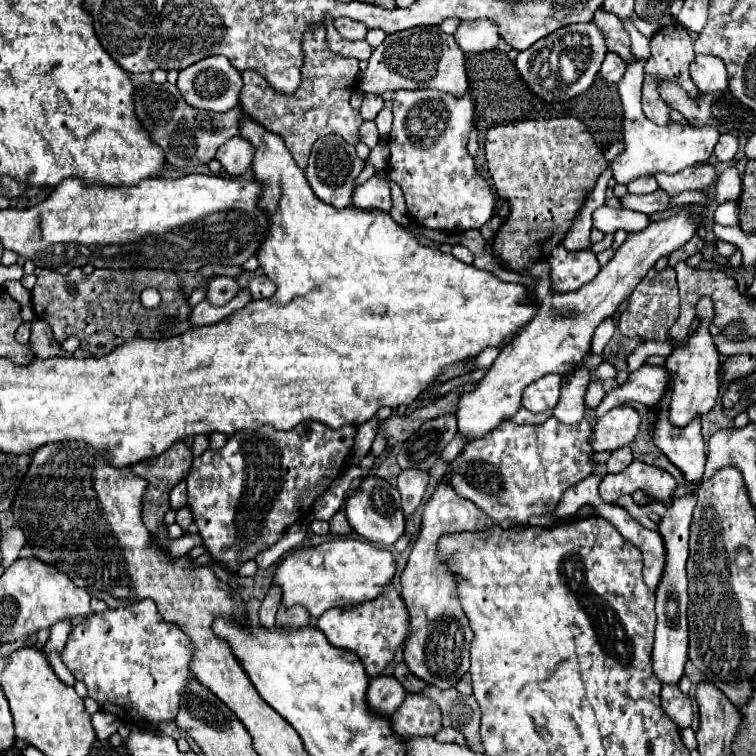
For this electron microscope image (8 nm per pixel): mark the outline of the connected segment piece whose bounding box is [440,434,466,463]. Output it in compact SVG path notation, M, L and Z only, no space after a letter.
M456 434L454 439L446 446L446 449L442 452L440 459L444 463L450 462L460 451L463 449L466 437L460 434Z

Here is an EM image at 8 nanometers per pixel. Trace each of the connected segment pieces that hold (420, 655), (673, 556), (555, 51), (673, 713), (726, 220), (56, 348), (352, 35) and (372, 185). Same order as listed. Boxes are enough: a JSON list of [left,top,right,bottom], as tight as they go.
[[400,483,494,689],[652,495,696,683],[516,21,608,103],[662,685,694,729],[714,201,738,225],[30,319,62,359],[334,17,366,39],[354,177,392,213]]

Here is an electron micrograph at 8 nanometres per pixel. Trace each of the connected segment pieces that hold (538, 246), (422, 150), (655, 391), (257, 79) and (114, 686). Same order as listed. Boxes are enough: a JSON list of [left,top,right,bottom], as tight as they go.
[[486,117,608,271],[388,89,494,231],[596,365,670,417],[240,25,364,169],[62,599,194,727]]

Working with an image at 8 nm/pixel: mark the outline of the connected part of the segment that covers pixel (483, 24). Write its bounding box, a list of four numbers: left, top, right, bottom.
[454,19,500,53]

